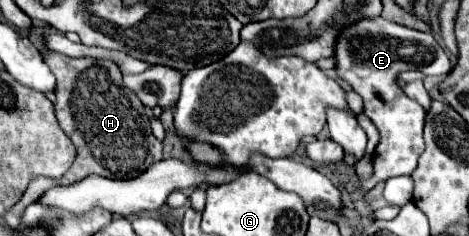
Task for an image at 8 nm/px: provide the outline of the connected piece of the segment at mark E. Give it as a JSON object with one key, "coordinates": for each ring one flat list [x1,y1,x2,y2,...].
{"coordinates":[[359,19,343,27,335,43,335,71,347,81,355,93,363,97,365,115,379,129,379,145,373,155,373,177,361,181,363,191,373,189,379,181,387,181,397,175,411,175,417,167,417,159,425,149,423,141,423,123,427,109,419,107,409,99,403,89,397,85,397,75,403,71,423,71,425,75,449,75,453,65,445,55,443,47,435,41,433,35,421,33,391,21,379,19]]}

